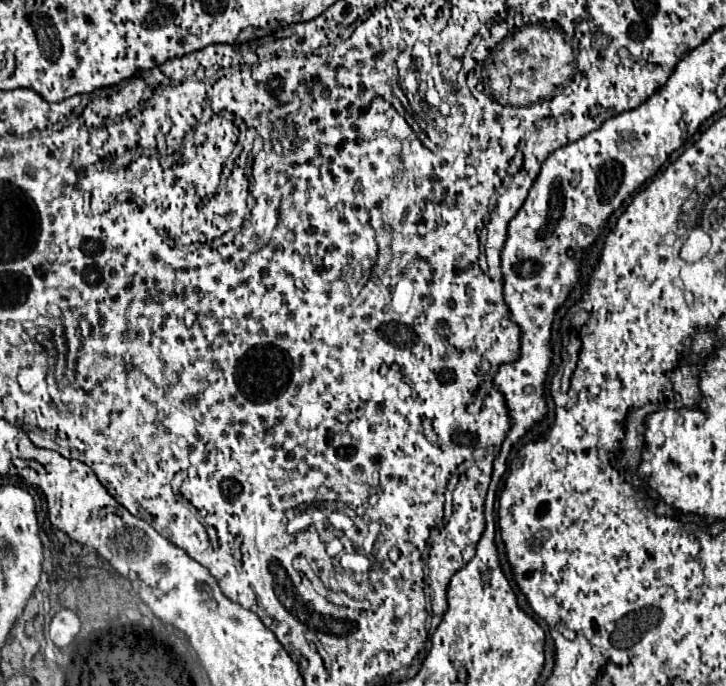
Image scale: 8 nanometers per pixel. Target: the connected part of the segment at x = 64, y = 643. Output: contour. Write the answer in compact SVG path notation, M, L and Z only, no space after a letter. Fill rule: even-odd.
M62 609L54 615L50 623L50 637L56 647L68 647L80 631L80 619L74 611Z

